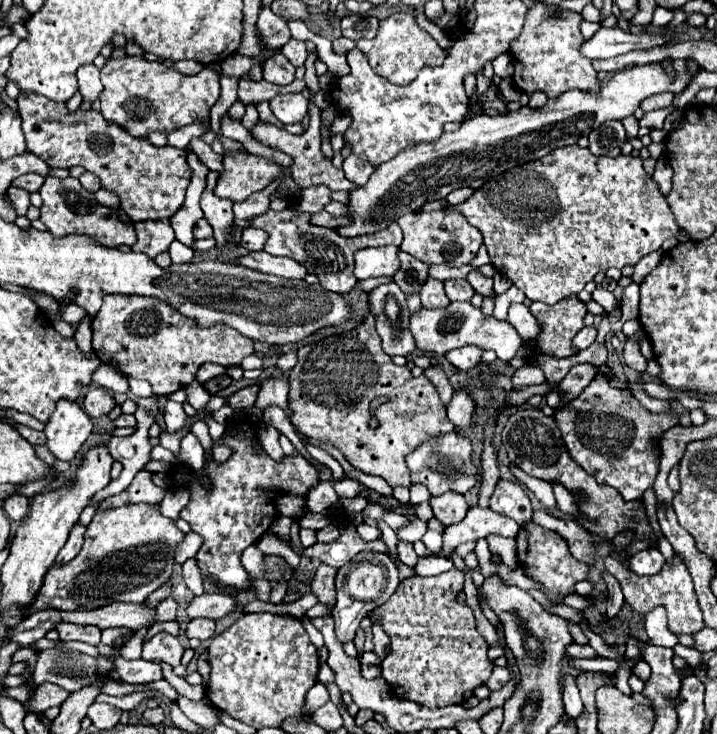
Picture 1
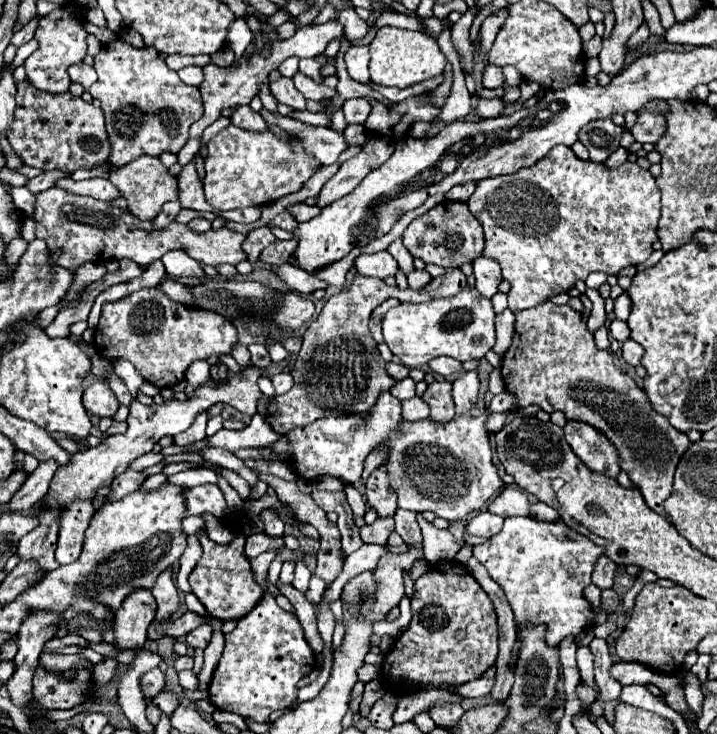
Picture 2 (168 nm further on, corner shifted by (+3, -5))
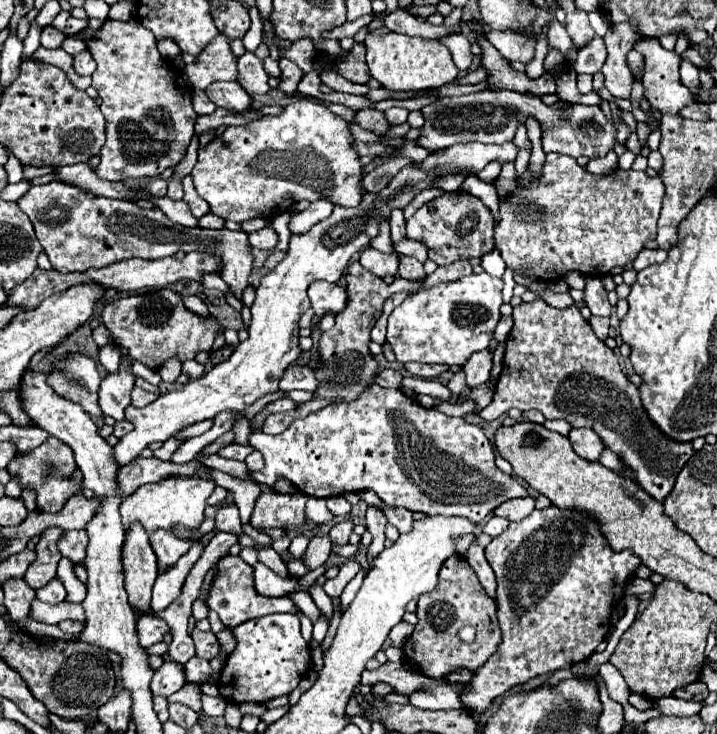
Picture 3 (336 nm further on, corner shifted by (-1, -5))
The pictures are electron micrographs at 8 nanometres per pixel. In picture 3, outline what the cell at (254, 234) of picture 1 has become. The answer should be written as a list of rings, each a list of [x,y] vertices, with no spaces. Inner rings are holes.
[[[264,227],[264,229],[256,231],[256,233],[250,233],[248,241],[256,249],[274,249],[276,243],[278,243],[278,235],[276,235],[276,231],[272,227]]]

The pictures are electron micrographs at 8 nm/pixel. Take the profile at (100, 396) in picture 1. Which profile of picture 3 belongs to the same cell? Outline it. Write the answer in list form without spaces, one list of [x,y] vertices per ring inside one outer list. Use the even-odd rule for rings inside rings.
[[[122,355],[120,369],[108,373],[100,385],[100,407],[104,415],[110,415],[116,421],[124,419],[124,409],[130,405],[130,391],[134,387],[134,373],[130,367],[130,357]]]

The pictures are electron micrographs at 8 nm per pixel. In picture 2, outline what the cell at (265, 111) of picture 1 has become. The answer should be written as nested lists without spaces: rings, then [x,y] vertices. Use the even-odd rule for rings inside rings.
[[[240,17],[232,23],[232,29],[228,31],[228,45],[232,47],[232,51],[235,53],[235,61],[242,57],[244,49],[248,47],[248,43],[252,41],[252,31],[250,27],[246,25],[246,21]]]

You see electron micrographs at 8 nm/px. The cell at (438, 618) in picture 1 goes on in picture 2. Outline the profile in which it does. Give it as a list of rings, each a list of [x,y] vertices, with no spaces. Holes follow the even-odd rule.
[[[446,561],[442,565],[434,565],[426,575],[422,575],[414,583],[412,621],[396,639],[392,651],[384,657],[382,675],[386,679],[388,689],[396,695],[408,693],[414,687],[450,689],[450,687],[458,687],[462,683],[482,677],[484,671],[494,665],[496,655],[498,655],[498,627],[496,627],[496,613],[494,613],[490,597],[478,585],[478,581],[468,573],[468,569],[464,575],[460,567],[456,567],[452,561]],[[458,631],[466,631],[466,637],[458,639],[456,637]]]

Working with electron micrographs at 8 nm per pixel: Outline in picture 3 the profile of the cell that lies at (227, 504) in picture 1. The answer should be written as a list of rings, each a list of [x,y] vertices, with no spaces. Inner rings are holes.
[[[226,555],[224,559],[220,559],[218,575],[216,575],[216,581],[212,583],[206,605],[220,615],[220,621],[228,629],[234,629],[236,625],[240,625],[240,623],[244,623],[248,619],[264,617],[264,615],[270,615],[270,613],[298,615],[298,607],[294,605],[294,601],[290,597],[262,597],[262,595],[258,595],[256,589],[254,589],[252,567],[246,565],[240,557],[234,557],[234,555]]]

